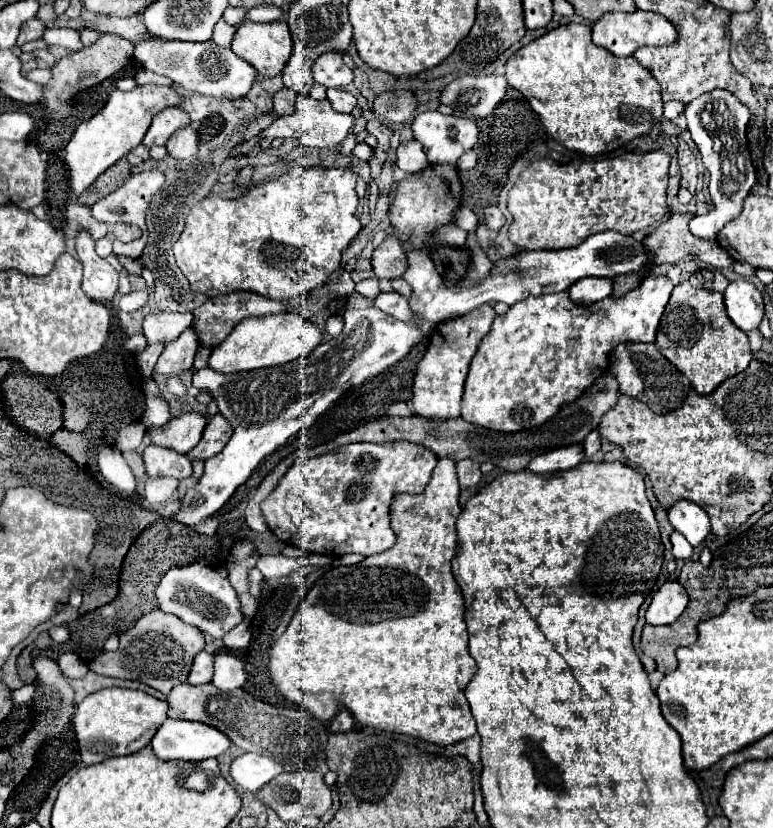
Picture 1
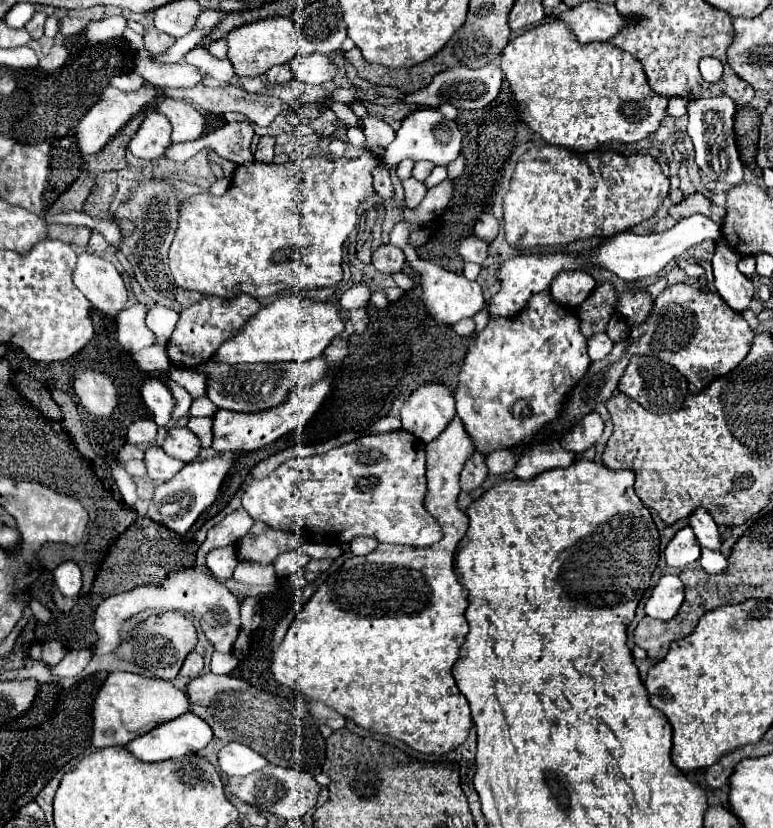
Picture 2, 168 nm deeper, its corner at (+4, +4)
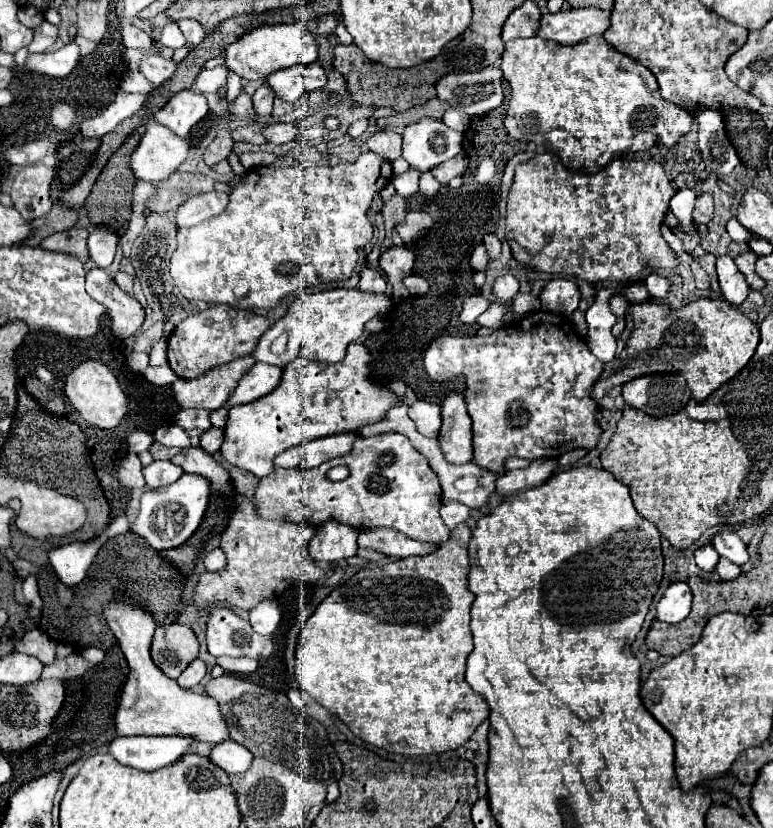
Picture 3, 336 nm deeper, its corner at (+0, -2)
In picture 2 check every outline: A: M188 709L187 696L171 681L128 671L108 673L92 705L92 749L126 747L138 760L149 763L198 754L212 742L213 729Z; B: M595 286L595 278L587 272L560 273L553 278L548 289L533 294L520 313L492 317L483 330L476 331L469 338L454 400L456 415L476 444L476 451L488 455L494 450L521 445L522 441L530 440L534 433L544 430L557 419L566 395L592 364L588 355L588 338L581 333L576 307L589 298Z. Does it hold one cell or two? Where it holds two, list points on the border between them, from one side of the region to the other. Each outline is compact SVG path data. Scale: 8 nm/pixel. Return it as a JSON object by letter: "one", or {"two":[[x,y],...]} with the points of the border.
{"A":{"two":[[187,713],[182,713],[173,719],[160,723],[147,733],[135,737],[125,746]]},"B":{"two":[[548,289],[552,298],[559,305],[575,309]]}}

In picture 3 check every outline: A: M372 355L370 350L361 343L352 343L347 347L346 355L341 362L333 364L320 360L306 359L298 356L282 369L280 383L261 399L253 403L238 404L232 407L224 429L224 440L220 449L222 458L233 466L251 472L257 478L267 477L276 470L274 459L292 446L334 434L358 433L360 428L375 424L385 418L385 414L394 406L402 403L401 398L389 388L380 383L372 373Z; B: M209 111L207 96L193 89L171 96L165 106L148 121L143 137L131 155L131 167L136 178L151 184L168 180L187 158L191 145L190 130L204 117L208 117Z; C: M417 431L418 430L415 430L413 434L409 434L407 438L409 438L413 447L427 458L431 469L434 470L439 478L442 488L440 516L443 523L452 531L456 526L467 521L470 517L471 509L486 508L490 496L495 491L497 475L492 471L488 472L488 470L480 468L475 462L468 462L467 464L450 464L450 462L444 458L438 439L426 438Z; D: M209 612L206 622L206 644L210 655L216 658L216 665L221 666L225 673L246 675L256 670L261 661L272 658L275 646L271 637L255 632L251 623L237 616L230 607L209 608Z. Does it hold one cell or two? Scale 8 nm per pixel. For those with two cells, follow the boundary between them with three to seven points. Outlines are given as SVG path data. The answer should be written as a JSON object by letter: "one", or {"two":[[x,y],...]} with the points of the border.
{"A":"one","B":{"two":[[152,118],[182,138],[189,140]]},"C":{"two":[[442,499],[454,499],[471,508]]},"D":{"two":[[216,658],[220,655],[245,656],[258,662]]}}

